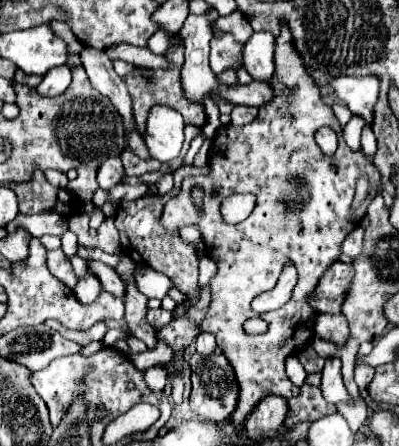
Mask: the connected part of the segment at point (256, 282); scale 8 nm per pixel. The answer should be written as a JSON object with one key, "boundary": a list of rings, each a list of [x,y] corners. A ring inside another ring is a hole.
{"boundary":[[[281,29],[281,37],[277,37],[277,73],[271,85],[277,89],[277,97],[259,109],[259,117],[253,123],[243,127],[225,125],[217,131],[209,159],[211,173],[207,177],[187,177],[179,195],[165,205],[161,215],[161,223],[165,223],[169,231],[171,225],[199,225],[207,243],[207,255],[219,267],[211,279],[211,307],[201,325],[203,331],[217,337],[219,349],[227,355],[237,373],[241,397],[231,421],[237,421],[241,427],[249,409],[253,409],[265,393],[277,393],[285,399],[299,393],[299,387],[293,385],[285,373],[285,357],[303,349],[313,337],[317,313],[309,309],[305,297],[317,285],[321,273],[339,259],[343,239],[365,217],[369,201],[379,193],[377,167],[369,163],[361,151],[351,151],[343,141],[339,121],[331,107],[321,101],[319,87],[307,75],[301,57],[293,53],[289,29]],[[319,127],[331,127],[339,137],[339,147],[333,157],[327,157],[315,143],[313,135]],[[331,165],[337,165],[337,169]],[[361,175],[369,181],[369,193],[365,201],[351,211],[355,185]],[[195,185],[205,193],[203,207],[195,207],[191,197]],[[213,189],[223,193],[223,197],[211,195]],[[233,193],[255,193],[257,207],[243,223],[227,225],[219,213],[219,205]],[[287,261],[293,261],[299,271],[293,297],[281,309],[257,315],[251,309],[251,301],[277,285]],[[249,317],[265,319],[269,323],[267,333],[257,337],[247,335],[243,323]]]}

